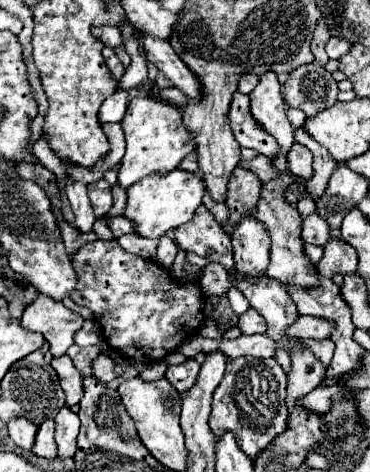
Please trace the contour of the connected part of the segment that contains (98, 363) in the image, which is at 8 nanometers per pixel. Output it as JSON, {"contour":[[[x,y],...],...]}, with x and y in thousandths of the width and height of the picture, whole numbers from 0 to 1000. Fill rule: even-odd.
{"contour":[[[262,752],[262,756],[251,761],[251,769],[246,769],[246,782],[251,782],[251,794],[257,794],[262,803],[284,807],[284,811],[295,811],[295,807],[311,803],[311,794],[300,790],[300,786],[305,786],[305,761],[289,756],[289,752]],[[284,786],[300,790],[300,794],[284,794]]]}

